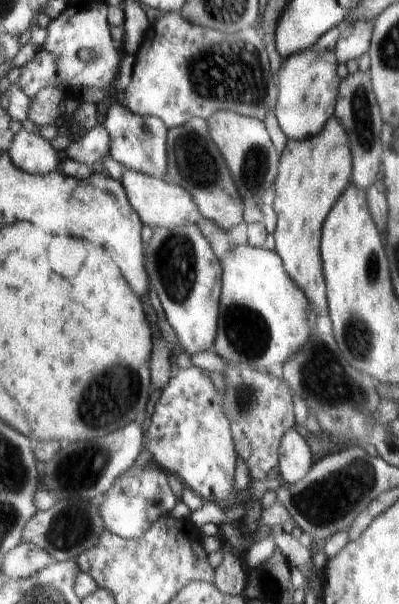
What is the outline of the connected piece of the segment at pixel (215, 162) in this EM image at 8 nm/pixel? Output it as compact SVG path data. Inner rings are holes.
M194 116L184 124L175 128L167 130L166 140L166 157L167 157L167 180L172 183L182 186L191 197L194 198L195 204L198 204L201 214L213 221L218 227L224 230L231 230L244 220L242 213L244 213L244 203L241 195L236 189L233 177L229 172L226 160L219 152L217 145L212 141L207 121L201 117Z

